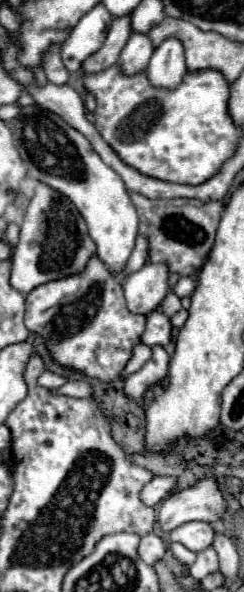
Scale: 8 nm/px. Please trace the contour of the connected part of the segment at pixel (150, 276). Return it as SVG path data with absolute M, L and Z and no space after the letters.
M147 262L141 270L131 272L123 280L123 292L129 310L135 314L153 312L169 292L167 278L169 278L169 268L163 262L159 264Z

